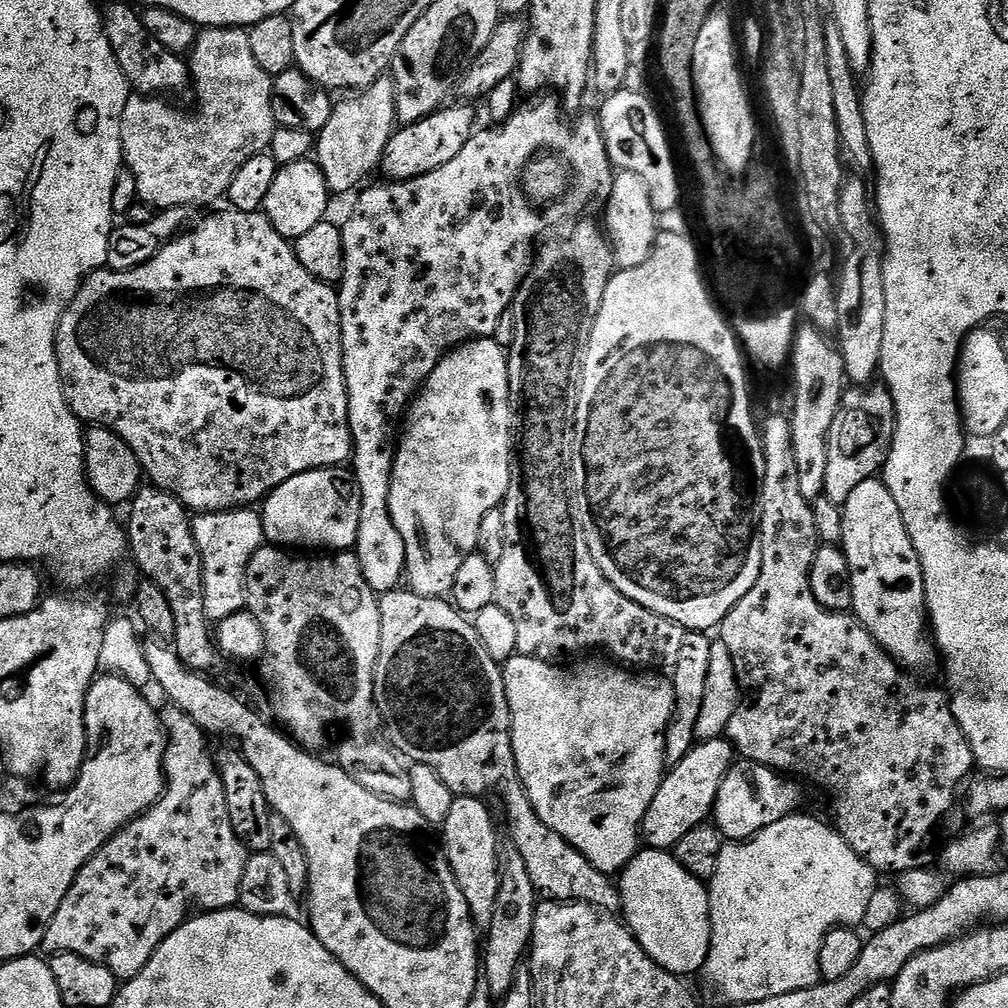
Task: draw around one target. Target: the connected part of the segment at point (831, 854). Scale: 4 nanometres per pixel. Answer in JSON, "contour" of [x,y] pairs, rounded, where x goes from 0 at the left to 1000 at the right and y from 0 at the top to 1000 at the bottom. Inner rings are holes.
{"contour":[[[787,808],[768,815],[768,819],[760,819],[752,827],[743,830],[742,833],[722,835],[714,842],[712,851],[712,863],[706,869],[701,878],[702,894],[704,895],[704,938],[702,949],[698,955],[697,967],[702,967],[702,972],[714,983],[714,988],[722,996],[738,996],[744,998],[748,994],[756,994],[760,990],[772,990],[776,986],[784,986],[793,980],[806,980],[814,975],[813,971],[813,943],[815,935],[823,922],[830,919],[853,919],[859,911],[859,903],[862,902],[863,891],[866,890],[871,880],[871,866],[864,861],[857,852],[850,847],[842,837],[834,831],[824,816],[816,817],[806,810],[794,810]]]}

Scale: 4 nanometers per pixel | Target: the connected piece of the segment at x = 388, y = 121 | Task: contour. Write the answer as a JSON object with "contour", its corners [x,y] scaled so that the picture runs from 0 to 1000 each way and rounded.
{"contour":[[[388,78],[372,79],[366,87],[358,87],[346,95],[349,95],[346,99],[334,98],[330,102],[327,121],[323,121],[323,125],[312,139],[312,158],[323,177],[326,191],[329,192],[352,191],[362,182],[360,179],[372,167],[374,170],[378,166],[383,145],[395,126],[393,86],[389,84]]]}

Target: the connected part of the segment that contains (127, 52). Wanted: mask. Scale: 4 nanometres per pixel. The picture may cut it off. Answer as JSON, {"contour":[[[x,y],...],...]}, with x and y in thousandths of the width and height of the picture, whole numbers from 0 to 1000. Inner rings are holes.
{"contour":[[[107,4],[102,5],[101,19],[103,21],[103,33],[113,50],[113,58],[117,58],[117,65],[121,65],[121,73],[125,73],[128,84],[136,92],[144,95],[159,95],[167,93],[163,91],[179,91],[188,83],[188,72],[187,70],[187,60],[180,53],[165,50],[149,30],[145,30],[143,21],[138,11],[134,12],[127,4]]]}

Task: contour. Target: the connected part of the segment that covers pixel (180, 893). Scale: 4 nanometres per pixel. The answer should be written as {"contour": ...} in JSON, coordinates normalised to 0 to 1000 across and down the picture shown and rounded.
{"contour":[[[174,700],[162,703],[159,715],[163,717],[167,736],[163,745],[165,781],[162,790],[151,802],[109,830],[84,855],[65,891],[62,891],[62,899],[58,899],[58,907],[54,907],[42,938],[48,946],[69,944],[89,950],[109,961],[119,974],[133,971],[143,961],[159,936],[188,912],[190,900],[202,905],[235,900],[241,864],[248,848],[236,827],[232,827],[228,804],[224,804],[224,784],[208,742],[206,746],[207,731],[202,723],[188,712],[188,708]]]}

